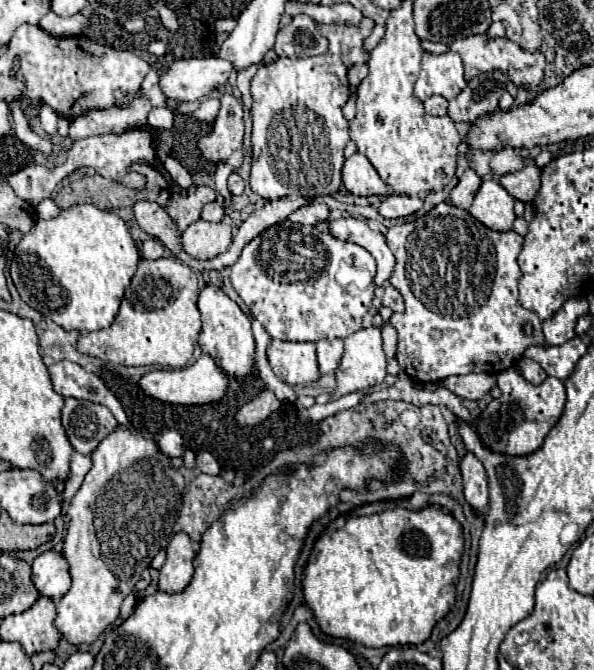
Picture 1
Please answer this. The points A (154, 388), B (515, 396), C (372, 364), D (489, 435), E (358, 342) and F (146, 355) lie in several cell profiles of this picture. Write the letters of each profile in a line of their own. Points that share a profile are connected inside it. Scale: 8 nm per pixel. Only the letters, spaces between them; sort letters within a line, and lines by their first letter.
A
B D
C E
F

